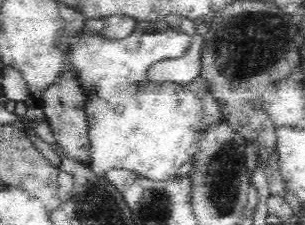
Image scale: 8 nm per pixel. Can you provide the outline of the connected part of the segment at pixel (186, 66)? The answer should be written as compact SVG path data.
M193 34L191 46L187 48L185 56L177 60L161 60L153 64L147 70L147 82L171 82L171 84L189 84L193 78L201 76L203 70L203 48L205 48L205 38L199 34Z

